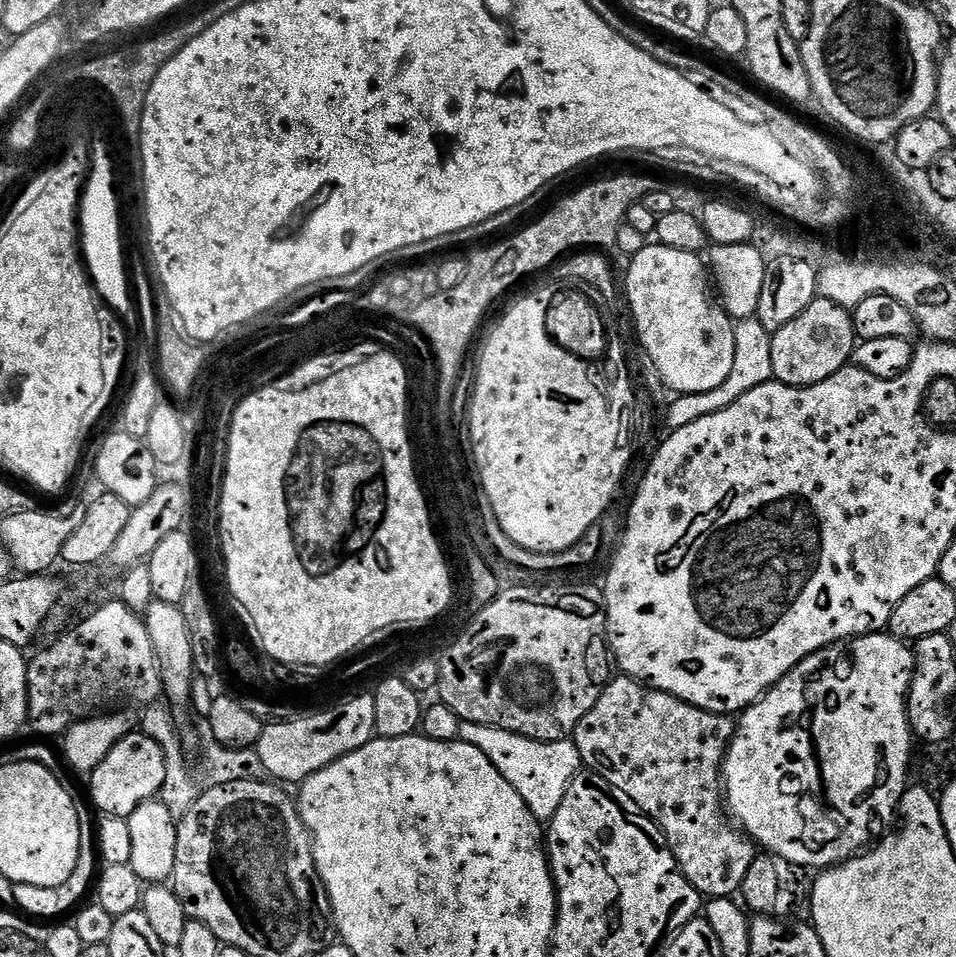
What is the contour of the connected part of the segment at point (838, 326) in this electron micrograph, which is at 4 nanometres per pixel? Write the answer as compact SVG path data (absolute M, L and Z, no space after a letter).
M816 299L794 322L786 322L782 330L772 333L770 362L773 377L779 383L795 388L808 388L838 374L849 363L858 337L852 312L829 300Z

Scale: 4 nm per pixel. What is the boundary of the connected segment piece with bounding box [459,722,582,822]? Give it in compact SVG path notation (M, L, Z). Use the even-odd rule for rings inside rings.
M461 723L459 739L470 746L478 746L490 762L522 794L522 802L541 822L550 822L558 814L562 802L568 796L568 789L576 783L576 777L581 775L582 761L580 750L575 743L560 741L557 744L547 744L544 740L531 740L508 730L481 724Z

